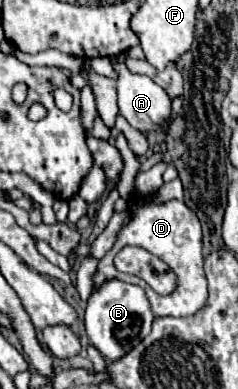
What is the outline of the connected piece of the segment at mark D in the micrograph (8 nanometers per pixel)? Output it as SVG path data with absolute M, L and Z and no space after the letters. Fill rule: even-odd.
M142 197L136 201L136 205L130 211L130 223L120 231L118 241L114 243L112 251L100 261L98 265L98 273L96 273L96 285L100 285L104 279L120 279L126 283L136 283L140 285L152 305L152 311L156 317L160 315L170 315L170 317L188 317L194 315L208 297L206 291L206 277L204 277L204 269L202 269L202 229L200 229L200 221L198 217L178 199L168 201L168 203L154 203L152 197ZM128 245L136 245L142 247L146 251L150 251L152 255L160 257L164 263L168 263L168 267L176 273L178 277L178 287L172 295L158 295L144 279L136 277L136 275L128 275L128 273L120 273L114 267L114 255L128 247Z

